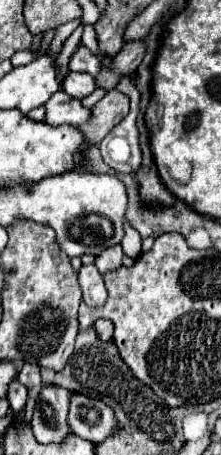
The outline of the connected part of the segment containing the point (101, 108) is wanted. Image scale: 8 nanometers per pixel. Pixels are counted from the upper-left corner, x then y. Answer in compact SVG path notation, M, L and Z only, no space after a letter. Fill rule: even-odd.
M118 90L106 92L106 96L92 108L92 120L88 124L78 126L88 146L100 144L102 138L128 114L128 96Z

